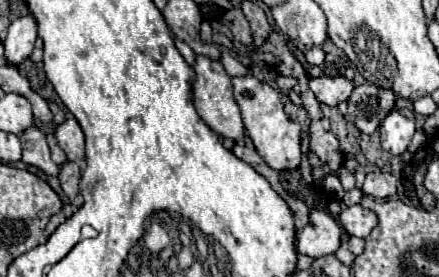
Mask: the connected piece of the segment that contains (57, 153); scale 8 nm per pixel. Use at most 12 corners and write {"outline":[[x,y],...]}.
{"outline":[[47,134],[53,162],[61,166],[65,152],[59,148],[53,134]]}

